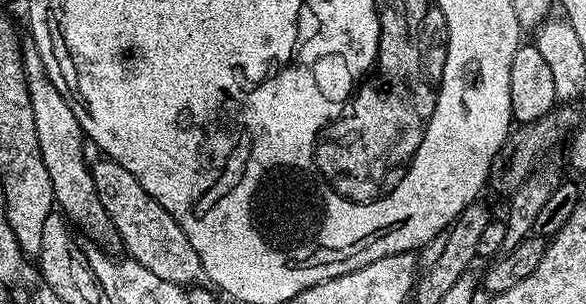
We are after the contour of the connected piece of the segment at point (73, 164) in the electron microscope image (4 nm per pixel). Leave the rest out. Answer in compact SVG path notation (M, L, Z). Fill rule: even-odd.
M25 39L20 45L20 53L26 86L30 90L30 106L34 109L34 130L38 130L38 150L42 150L42 162L46 162L46 170L50 173L50 186L54 186L55 207L73 225L78 224L95 247L103 248L109 254L119 253L122 248L120 235L114 222L110 222L110 214L106 214L106 206L102 206L102 198L98 198L98 190L94 190L90 160L84 157L86 137L82 126L78 118L74 118L70 102L62 98L62 90L50 82L50 74L46 74L42 54L38 54L35 42Z

